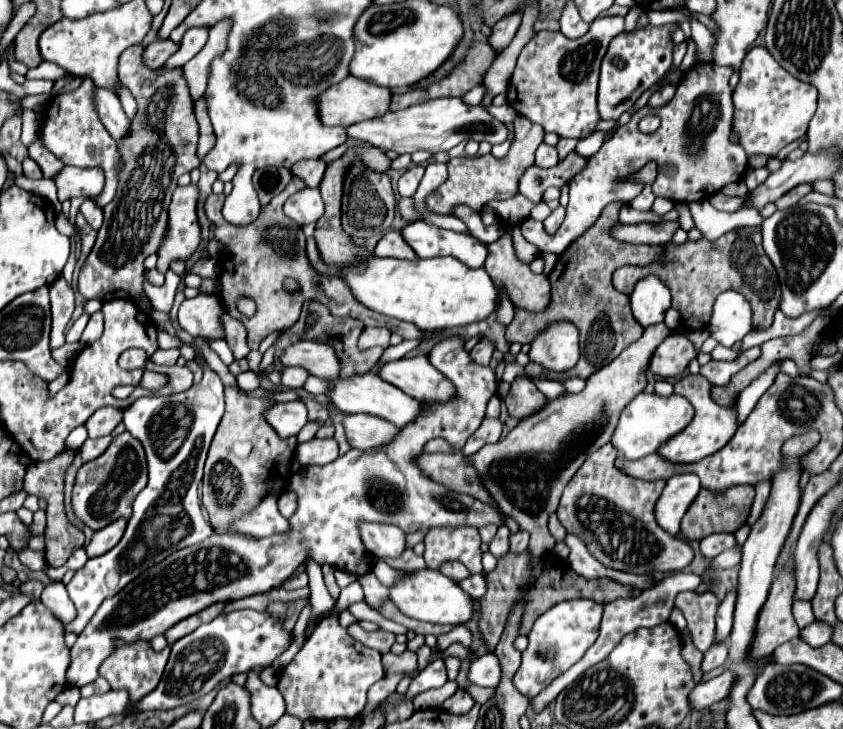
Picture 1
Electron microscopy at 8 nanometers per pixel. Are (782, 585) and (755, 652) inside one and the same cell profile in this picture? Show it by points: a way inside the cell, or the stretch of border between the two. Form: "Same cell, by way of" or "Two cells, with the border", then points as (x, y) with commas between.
Same cell, by way of (784, 593)

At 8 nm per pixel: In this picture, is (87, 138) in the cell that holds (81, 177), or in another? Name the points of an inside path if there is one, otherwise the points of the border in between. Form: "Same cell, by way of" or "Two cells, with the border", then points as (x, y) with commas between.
Two cells, with the border (63, 165), (77, 166), (78, 168), (99, 168), (104, 173), (104, 189), (102, 190), (101, 194), (92, 199)

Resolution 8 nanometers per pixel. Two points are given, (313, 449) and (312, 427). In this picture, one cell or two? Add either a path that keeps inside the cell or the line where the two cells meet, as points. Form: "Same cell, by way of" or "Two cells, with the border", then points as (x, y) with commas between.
Two cells, with the border (297, 445), (303, 444), (304, 442), (308, 442), (308, 440), (312, 440), (312, 438), (318, 436)

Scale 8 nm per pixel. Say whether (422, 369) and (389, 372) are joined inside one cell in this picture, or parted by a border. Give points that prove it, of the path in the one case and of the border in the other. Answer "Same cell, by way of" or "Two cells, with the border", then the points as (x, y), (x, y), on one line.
Same cell, by way of (405, 369)

